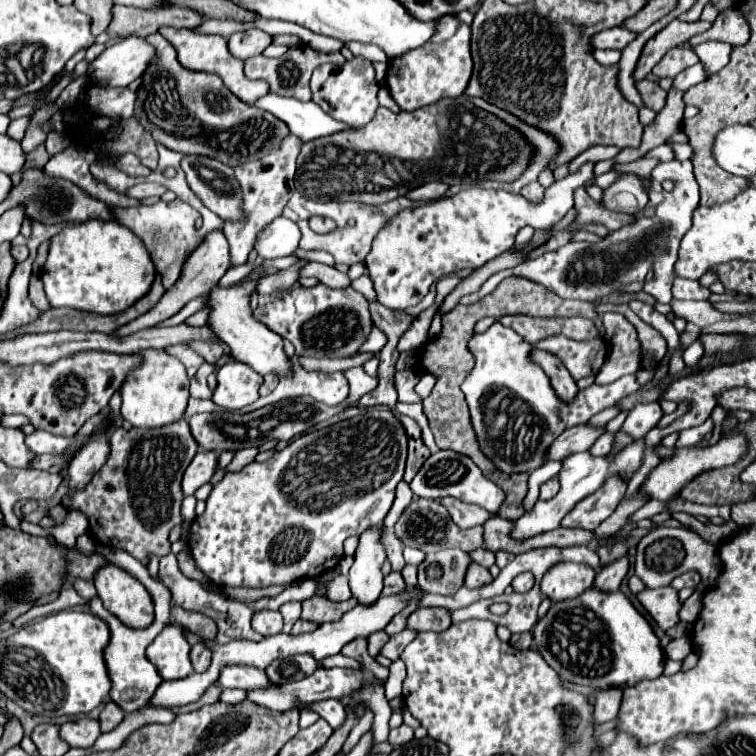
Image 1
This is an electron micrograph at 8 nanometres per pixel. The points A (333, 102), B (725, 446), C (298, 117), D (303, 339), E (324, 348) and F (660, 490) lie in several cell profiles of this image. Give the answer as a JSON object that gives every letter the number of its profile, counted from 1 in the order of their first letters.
{"A":1,"B":2,"C":3,"D":4,"E":4,"F":2}

